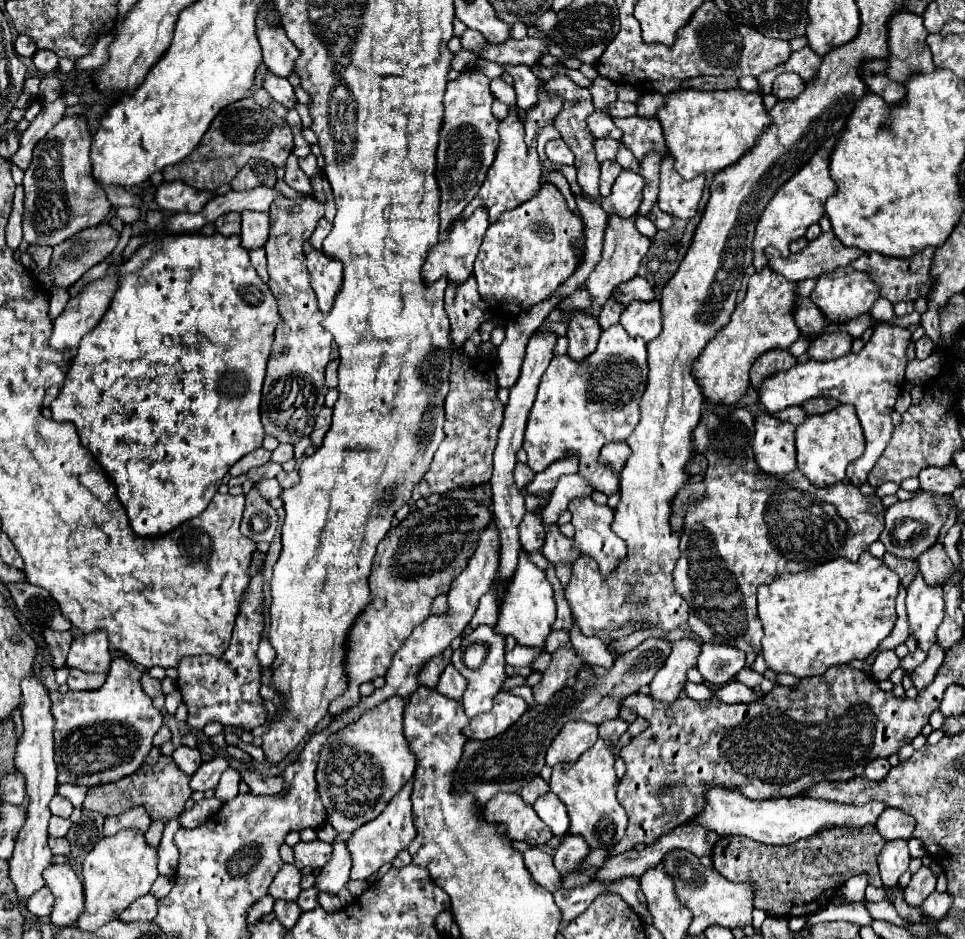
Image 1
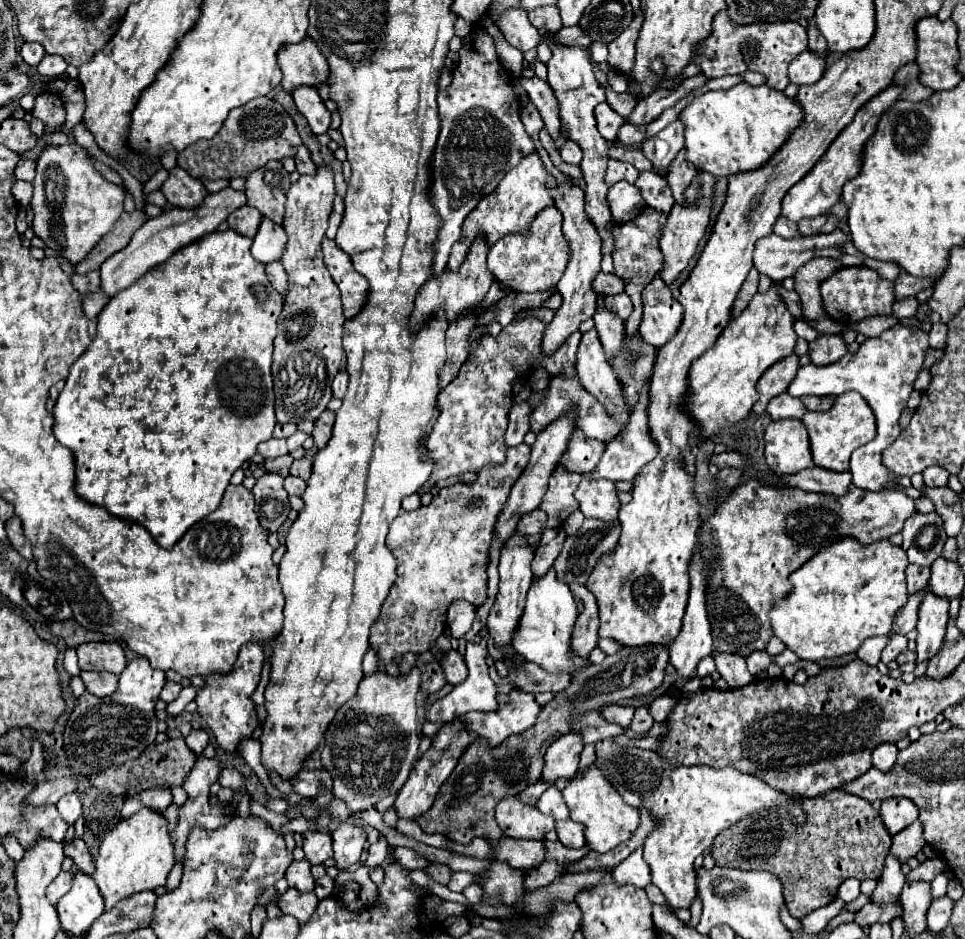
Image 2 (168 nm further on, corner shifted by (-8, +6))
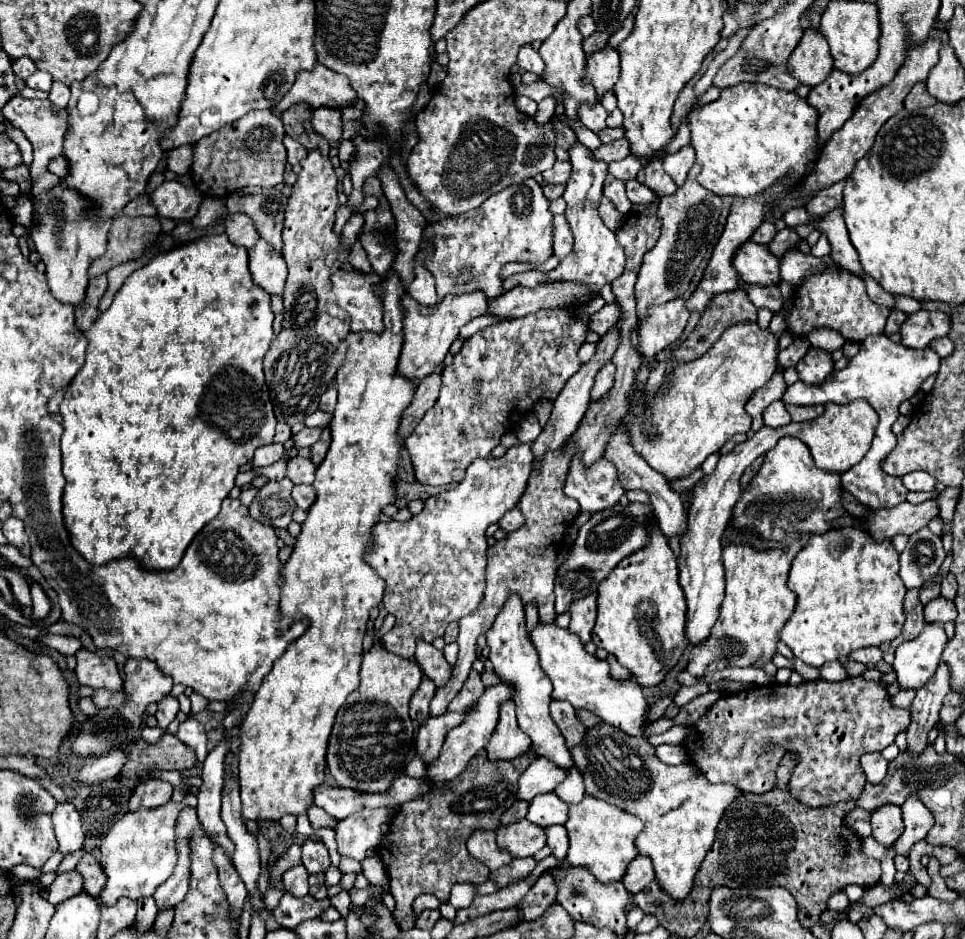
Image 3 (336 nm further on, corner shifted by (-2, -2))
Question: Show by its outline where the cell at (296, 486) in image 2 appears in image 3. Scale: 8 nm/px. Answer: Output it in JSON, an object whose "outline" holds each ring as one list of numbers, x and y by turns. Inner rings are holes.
{"outline":[[295,485,293,487,293,499,295,499,297,507,307,511,315,501,315,487,313,485]]}

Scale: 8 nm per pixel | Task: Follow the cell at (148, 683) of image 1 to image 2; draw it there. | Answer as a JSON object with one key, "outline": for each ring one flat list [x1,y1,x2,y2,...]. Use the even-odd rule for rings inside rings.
{"outline":[[167,681,165,687,163,687,163,691,161,691,161,699,163,699,165,703,171,703,171,701,175,701,175,697,179,695,179,691,181,691,181,685,179,685,179,683]]}

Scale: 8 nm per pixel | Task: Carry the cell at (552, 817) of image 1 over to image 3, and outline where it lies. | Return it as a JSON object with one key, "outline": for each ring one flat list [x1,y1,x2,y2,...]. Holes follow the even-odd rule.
{"outline":[[543,793,531,801,527,819,539,827,563,825,567,821,567,811,567,803,561,801,555,793]]}

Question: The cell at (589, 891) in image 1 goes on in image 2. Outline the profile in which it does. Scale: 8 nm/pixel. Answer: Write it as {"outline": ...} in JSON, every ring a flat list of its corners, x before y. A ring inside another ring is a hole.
{"outline":[[635,849,623,863,619,863,619,867,613,869,613,879,619,885,635,885,635,887,645,887,647,883,651,883,651,875,649,875,649,865,643,861,641,857,643,849]]}

